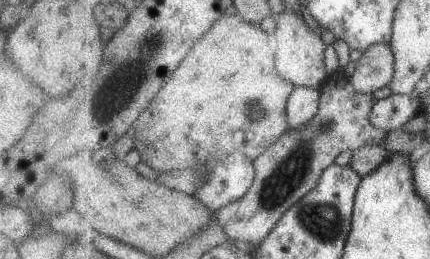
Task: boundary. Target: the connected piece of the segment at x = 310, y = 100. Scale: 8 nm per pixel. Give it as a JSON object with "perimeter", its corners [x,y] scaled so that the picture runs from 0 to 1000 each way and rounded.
{"perimeter":[[[688,340],[670,390],[670,502],[705,494],[742,440],[744,363],[733,340]]]}

